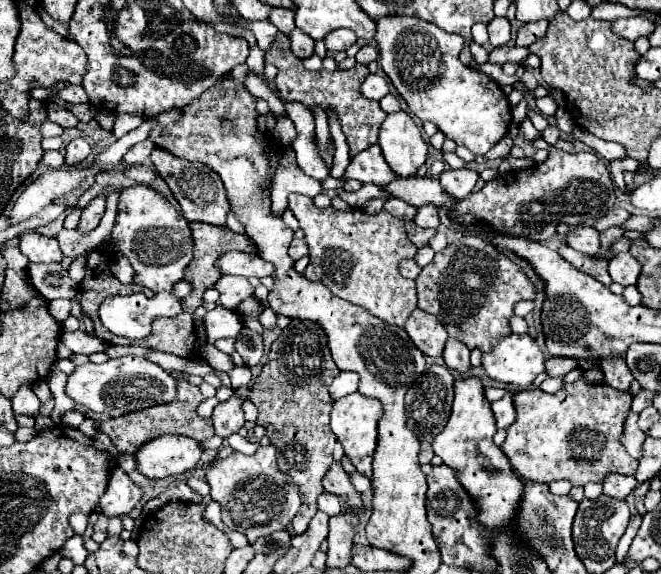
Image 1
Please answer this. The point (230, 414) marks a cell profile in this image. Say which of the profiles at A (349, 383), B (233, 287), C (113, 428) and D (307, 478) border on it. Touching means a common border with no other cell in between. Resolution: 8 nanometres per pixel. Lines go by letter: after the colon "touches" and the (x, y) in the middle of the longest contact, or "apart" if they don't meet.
A: apart
B: apart
C: touches (212, 426)
D: touches (239, 395)

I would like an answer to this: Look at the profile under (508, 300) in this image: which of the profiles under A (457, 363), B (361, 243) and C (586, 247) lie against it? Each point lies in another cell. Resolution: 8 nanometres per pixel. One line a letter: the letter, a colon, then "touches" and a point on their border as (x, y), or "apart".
A: touches (461, 342)
B: touches (416, 293)
C: apart

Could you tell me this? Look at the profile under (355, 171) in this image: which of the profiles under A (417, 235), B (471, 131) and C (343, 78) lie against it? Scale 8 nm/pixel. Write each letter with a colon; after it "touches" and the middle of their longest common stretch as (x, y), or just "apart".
A: apart
B: apart
C: touches (363, 149)

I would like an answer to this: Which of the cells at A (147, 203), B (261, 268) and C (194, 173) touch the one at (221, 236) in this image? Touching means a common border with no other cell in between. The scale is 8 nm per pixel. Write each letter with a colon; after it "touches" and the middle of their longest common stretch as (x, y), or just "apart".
A: touches (193, 242)
B: touches (227, 251)
C: touches (207, 224)

